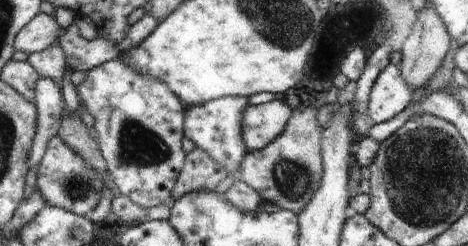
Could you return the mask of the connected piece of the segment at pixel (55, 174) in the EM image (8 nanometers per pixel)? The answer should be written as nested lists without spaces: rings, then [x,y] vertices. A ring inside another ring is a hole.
[[[60,134],[50,142],[48,152],[39,166],[36,186],[44,194],[49,205],[87,216],[100,206],[104,198],[104,190],[106,190],[104,178],[96,172],[92,162],[88,162],[84,154],[80,154],[68,142],[64,142]]]

